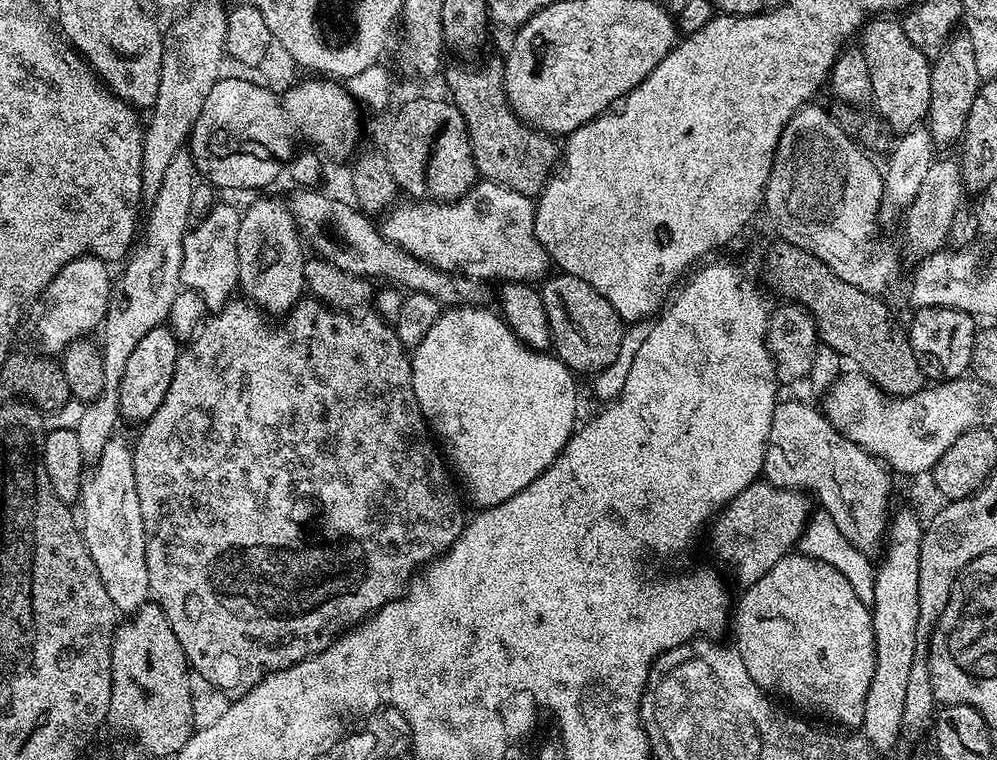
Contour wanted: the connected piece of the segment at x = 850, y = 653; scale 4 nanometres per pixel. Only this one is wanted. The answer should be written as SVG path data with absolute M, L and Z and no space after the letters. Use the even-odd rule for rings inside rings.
M789 554L774 562L758 582L747 585L740 601L734 604L734 647L750 678L758 682L763 692L775 694L781 701L789 700L784 702L801 713L813 717L828 715L840 723L837 725L856 730L860 728L866 694L870 694L870 681L874 679L876 647L872 610L854 594L854 586L846 582L839 567L826 561L807 554Z

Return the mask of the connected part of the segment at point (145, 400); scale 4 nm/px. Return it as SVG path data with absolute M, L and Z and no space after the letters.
M161 326L150 330L150 334L146 334L146 338L138 342L138 346L134 346L134 351L126 362L126 370L122 372L122 386L118 394L120 414L125 421L143 426L152 417L154 410L162 406L166 390L170 390L170 378L174 378L176 360L182 351L181 345L176 343L178 337L171 327Z

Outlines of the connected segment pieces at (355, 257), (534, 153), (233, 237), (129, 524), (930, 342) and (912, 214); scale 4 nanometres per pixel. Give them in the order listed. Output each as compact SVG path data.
M296 190L290 199L292 214L297 222L297 227L305 233L316 232L328 224L334 228L342 238L342 245L336 242L327 244L323 257L340 270L350 275L365 278L388 278L404 286L407 291L430 294L444 306L480 306L485 303L488 292L483 283L473 280L471 276L444 272L434 268L424 260L410 255L385 239L381 229L370 222L371 217L354 207L351 203L343 204L340 200L331 200L323 196L320 190Z
M497 59L477 68L452 68L448 88L452 103L468 127L477 173L487 183L506 186L523 196L539 197L561 163L562 148L553 137L518 118L506 98L503 63Z
M220 204L205 214L204 220L197 219L184 235L182 250L182 274L180 283L185 289L199 292L209 313L220 312L233 299L240 279L238 278L238 226L240 225L241 209L231 208L228 204Z
M119 438L108 440L100 457L91 465L84 485L80 487L78 520L82 525L84 545L88 548L90 558L94 558L94 566L98 566L98 578L102 578L102 586L106 586L106 594L110 594L110 602L116 607L117 613L131 614L149 603L152 591L150 570L146 570L146 534L142 506L138 506L138 486L134 486L134 462L129 441L127 444Z
M922 308L915 313L916 321L907 329L914 358L929 381L959 381L963 372L972 366L974 338L978 331L977 321L968 312L953 308Z
M955 157L933 159L930 169L926 170L925 181L922 182L918 192L902 212L904 216L904 252L902 248L902 256L905 261L922 261L949 243L950 226L954 222L956 210L962 206L960 198L963 196L959 161Z

